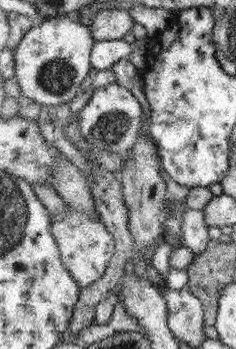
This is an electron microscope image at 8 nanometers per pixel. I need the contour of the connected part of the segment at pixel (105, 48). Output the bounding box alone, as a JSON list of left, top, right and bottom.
[93,35,152,71]

